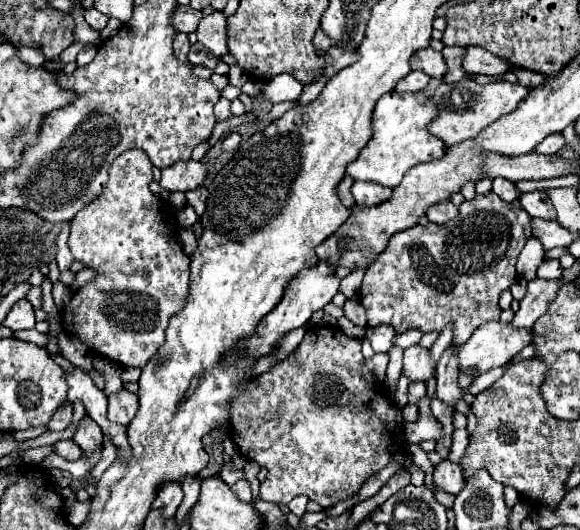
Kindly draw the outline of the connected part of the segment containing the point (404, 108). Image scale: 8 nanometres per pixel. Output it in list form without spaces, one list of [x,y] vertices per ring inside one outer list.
[[[422,92],[384,94],[376,102],[374,114],[372,114],[372,138],[360,150],[358,158],[350,162],[350,166],[346,168],[346,174],[354,180],[370,180],[388,188],[396,188],[402,176],[406,174],[406,170],[410,170],[412,166],[442,158],[444,142],[426,130],[426,124],[432,118],[436,118],[436,114],[438,114],[436,106]]]

